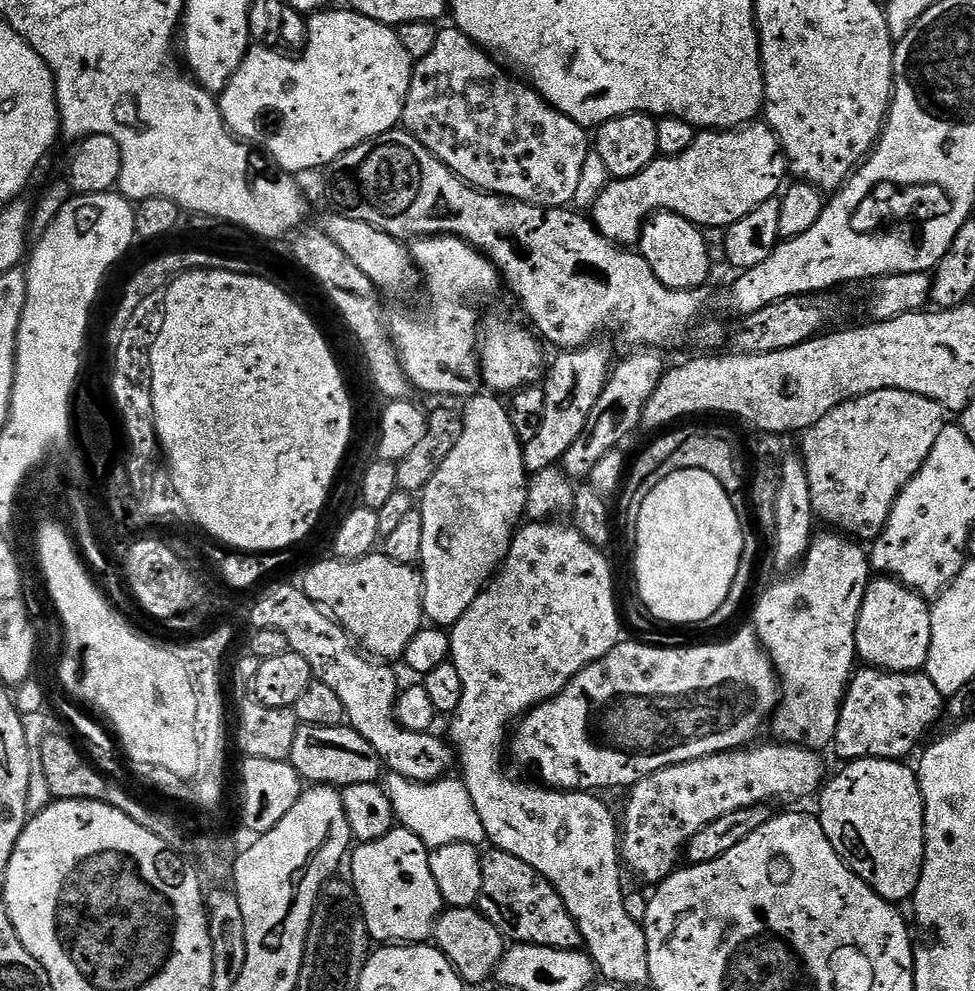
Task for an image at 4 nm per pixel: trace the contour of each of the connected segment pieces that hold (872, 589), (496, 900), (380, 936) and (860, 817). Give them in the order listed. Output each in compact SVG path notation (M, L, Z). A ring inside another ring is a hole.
M891 578L869 579L856 623L856 654L865 665L885 672L918 672L930 654L930 604Z
M501 848L485 851L482 862L482 894L478 901L478 911L489 920L509 941L518 944L537 944L547 948L581 947L580 931L570 918L558 890L550 886L534 866L526 866L522 858L506 854Z
M399 826L374 842L355 845L350 856L350 880L373 941L380 940L376 942L384 946L403 946L427 941L433 935L445 902L434 874L430 874L429 851L413 832Z
M871 758L845 763L844 769L823 785L818 796L818 819L834 850L851 872L889 902L907 901L915 893L924 869L924 799L917 773L906 765L899 760Z

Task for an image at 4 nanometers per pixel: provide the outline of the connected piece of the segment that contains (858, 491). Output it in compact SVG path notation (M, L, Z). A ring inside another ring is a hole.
M887 388L846 400L830 410L830 414L818 418L814 426L802 433L804 441L798 449L806 470L806 482L810 484L813 517L829 529L857 541L875 540L884 529L901 489L918 472L922 462L926 462L930 450L934 450L934 442L938 442L938 434L946 426L944 416L944 407L922 394Z

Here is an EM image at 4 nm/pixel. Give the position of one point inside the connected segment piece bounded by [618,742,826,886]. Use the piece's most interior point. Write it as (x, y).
(664, 810)

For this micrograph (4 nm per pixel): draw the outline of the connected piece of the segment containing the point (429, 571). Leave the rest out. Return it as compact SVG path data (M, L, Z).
M477 394L465 404L468 405L462 408L460 433L454 446L446 458L437 463L435 474L418 500L418 510L422 514L422 554L419 567L424 578L424 614L436 626L458 623L462 614L470 610L474 598L478 598L478 594L484 591L496 575L508 557L528 497L530 474L524 469L524 445L510 426L505 401L492 394Z

